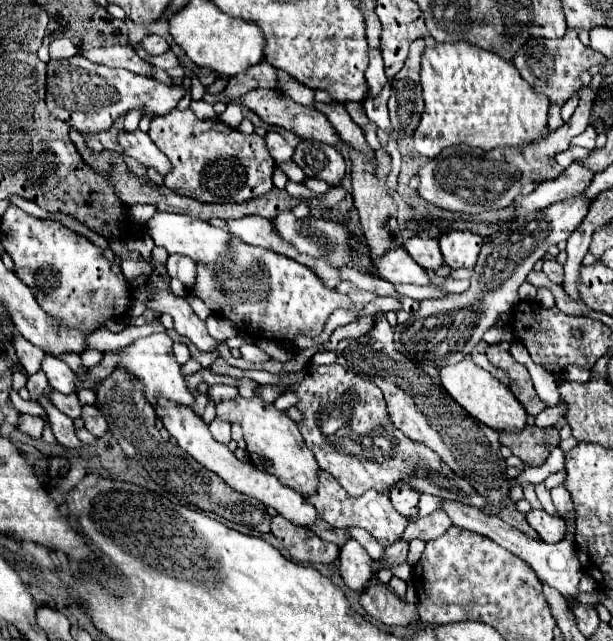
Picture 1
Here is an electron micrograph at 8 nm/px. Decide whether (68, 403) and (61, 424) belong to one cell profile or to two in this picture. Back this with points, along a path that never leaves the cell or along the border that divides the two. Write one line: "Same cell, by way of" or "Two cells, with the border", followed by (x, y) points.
Two cells, with the border (48, 397), (48, 400), (60, 412), (73, 419)

